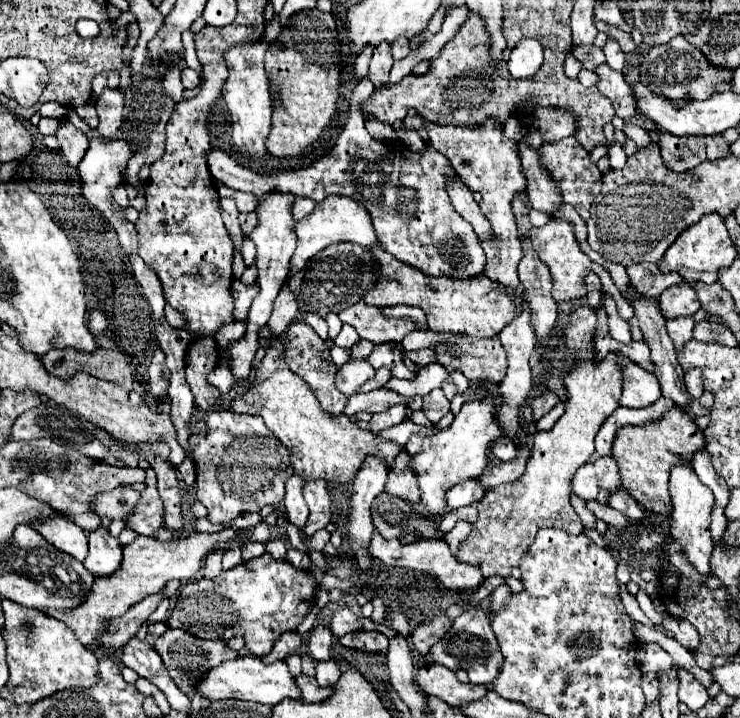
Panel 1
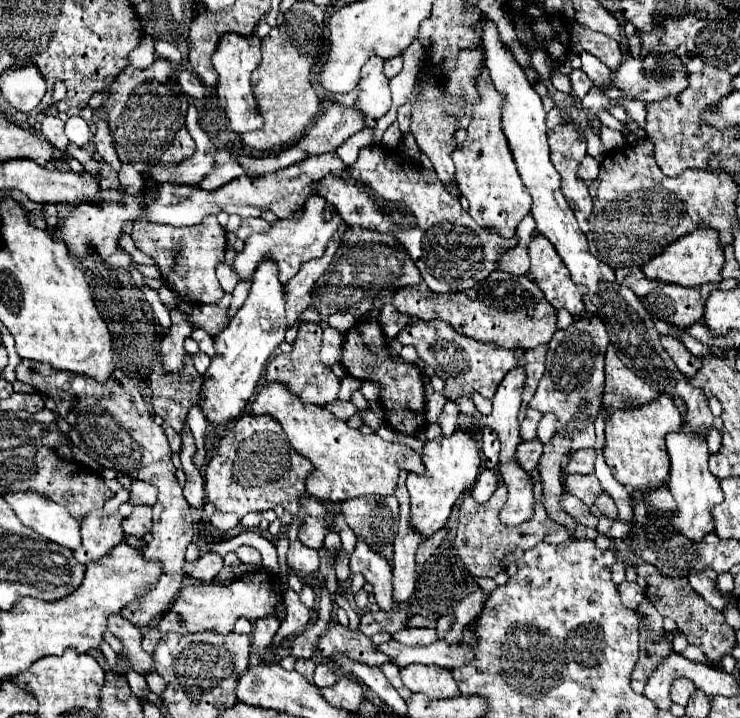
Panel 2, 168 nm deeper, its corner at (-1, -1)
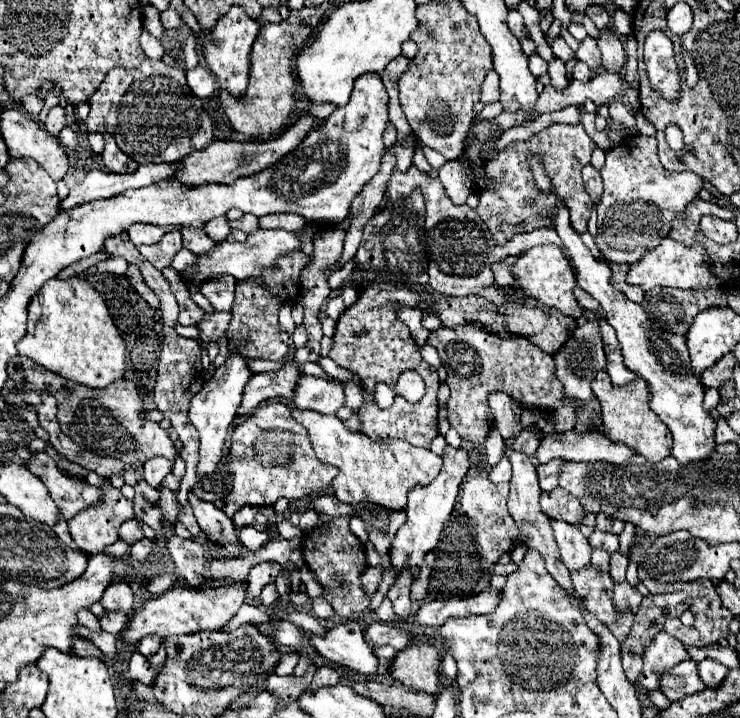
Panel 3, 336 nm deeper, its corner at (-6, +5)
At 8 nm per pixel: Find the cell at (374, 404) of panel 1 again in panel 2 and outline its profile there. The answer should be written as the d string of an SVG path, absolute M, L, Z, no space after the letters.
M339 400L339 402L333 402L331 406L327 406L337 418L341 420L349 420L353 414L357 414L357 406L351 402L351 400Z

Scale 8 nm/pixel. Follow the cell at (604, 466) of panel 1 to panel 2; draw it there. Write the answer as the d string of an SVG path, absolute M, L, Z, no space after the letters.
M607 492L597 494L595 506L599 508L599 512L601 512L601 514L605 514L605 516L609 516L609 518L617 518L617 506L615 506L613 498L611 498Z

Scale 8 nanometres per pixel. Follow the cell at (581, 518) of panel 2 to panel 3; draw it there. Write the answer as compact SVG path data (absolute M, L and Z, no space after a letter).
M554 488L550 492L544 492L540 498L542 512L548 518L562 520L568 524L580 524L584 518L584 512L580 512L580 500L570 496L570 492L564 492L564 488Z

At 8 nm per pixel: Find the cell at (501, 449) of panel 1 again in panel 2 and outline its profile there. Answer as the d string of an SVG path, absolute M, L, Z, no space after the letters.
M483 428L481 450L483 450L485 466L487 468L495 468L497 462L499 462L499 440L497 440L497 434L491 428Z

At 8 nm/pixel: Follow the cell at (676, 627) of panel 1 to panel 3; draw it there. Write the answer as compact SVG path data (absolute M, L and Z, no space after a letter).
M670 592L648 596L642 600L640 612L634 618L634 626L622 642L622 666L626 678L636 682L642 668L644 646L656 636L668 618L680 618L690 608L692 598L686 592Z

